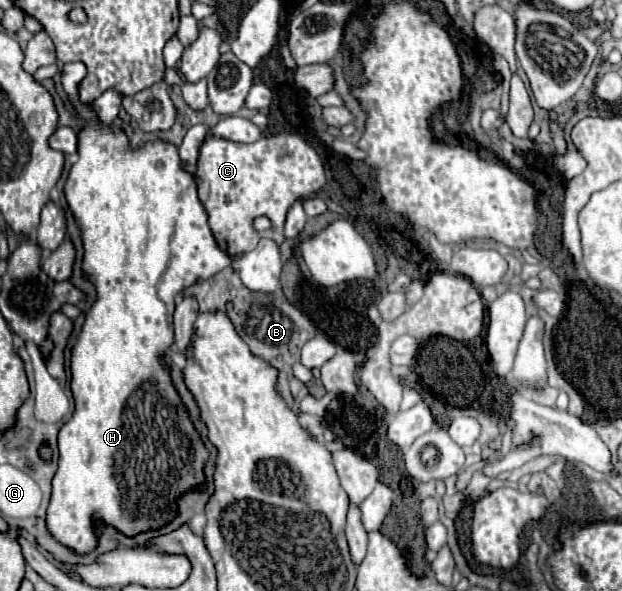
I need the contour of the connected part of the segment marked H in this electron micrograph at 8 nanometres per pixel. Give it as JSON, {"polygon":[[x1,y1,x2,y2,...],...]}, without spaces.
{"polygon":[[70,62,70,64,64,64,64,70,62,70,62,86,64,90,74,98,74,104,78,108,78,116,82,120,86,120,84,124,84,130,80,132,80,142,78,142,78,154,80,154,80,160,72,166,70,170,70,178,66,180,66,186,64,186,64,192,66,192,66,200,68,200,68,206,70,210,74,212,76,220,78,220,78,226,82,230,82,240,84,240,84,272,88,272,90,280,96,284,96,292,98,292,98,300,96,304,90,308,90,312,86,314,86,322,82,326,82,332,78,336,78,342,76,346,72,348,72,362,70,362,70,370,72,370,72,382,70,382,70,388,72,388,72,394,74,394,74,404,76,404,76,410,72,414,72,418,60,428,58,432,58,450,60,450,60,458,58,458,58,472,52,480,52,500,50,500,50,506,48,506,48,516,46,516,46,526,48,530,64,544,64,546,70,546,74,548,78,554,86,554,90,552,94,546,96,546,96,534,92,530,92,524,94,520,104,520,108,524,112,524,114,528,118,528,120,532,128,534,128,536,134,536,138,532,144,532,148,528,160,528,164,522,172,520,174,514,176,514,176,494,182,494,186,492,190,486,196,486,196,484,202,484,204,482,204,474,202,474,202,466,208,458,208,450,204,448,202,440,198,438,182,402,180,402,180,396,176,392,176,388,172,386,172,380,166,372,166,368,158,362,158,356,160,352,166,352,174,340,174,330,172,330,172,312,174,312,174,298,176,294,194,284,196,280,206,280,214,274,218,274,220,270,224,270,228,264,230,264,230,256,218,248,216,240,214,240,214,234,210,234,212,230,208,228,208,218,206,218,206,210,202,206,202,202,198,200,198,192,196,192,196,182,194,178,184,172,180,168,180,160,178,160,178,148,172,146,172,144,166,144,162,140,156,140,156,142,148,142,144,144,138,152,132,152,130,150,130,144,128,144,128,138,124,134,114,134,110,128,104,128,96,122,94,118,94,112,82,104,78,100,78,82,86,76,86,66,84,62]]}

